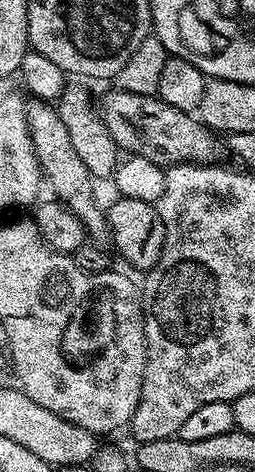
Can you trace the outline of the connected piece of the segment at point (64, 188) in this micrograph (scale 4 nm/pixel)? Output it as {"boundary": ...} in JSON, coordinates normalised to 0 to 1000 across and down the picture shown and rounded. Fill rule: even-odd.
{"boundary":[[[114,206],[98,210],[98,237],[106,239],[106,273],[122,282],[122,307],[137,307],[161,369],[188,403],[196,396],[224,411],[212,415],[310,460],[310,468],[333,479],[345,504],[361,513],[384,519],[408,517],[427,506],[427,468],[416,449],[400,441],[392,447],[365,432],[369,381],[341,352],[325,350],[325,341],[294,324],[220,225],[204,216]]]}

